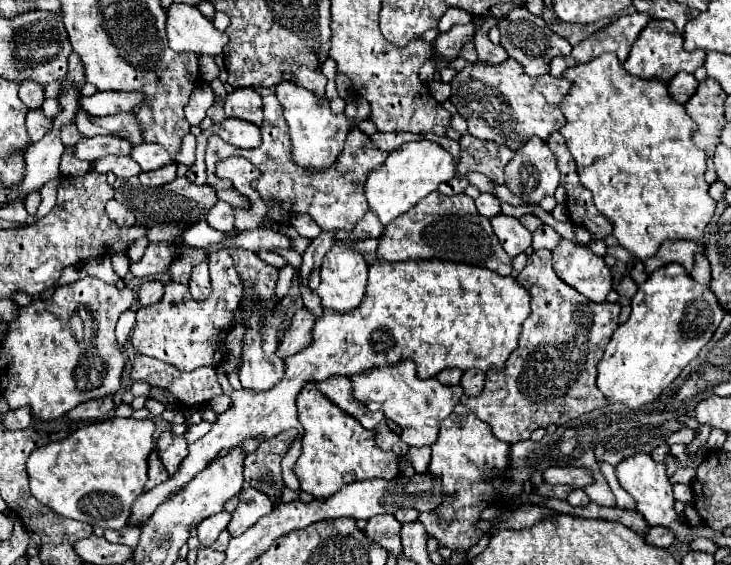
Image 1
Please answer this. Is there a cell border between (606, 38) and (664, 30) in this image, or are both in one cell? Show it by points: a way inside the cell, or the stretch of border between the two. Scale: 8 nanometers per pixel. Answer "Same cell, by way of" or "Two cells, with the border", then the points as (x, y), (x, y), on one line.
Two cells, with the border (622, 64), (627, 60), (631, 47), (634, 46), (635, 41), (638, 39), (639, 33), (647, 26), (647, 23), (650, 21), (650, 19)

